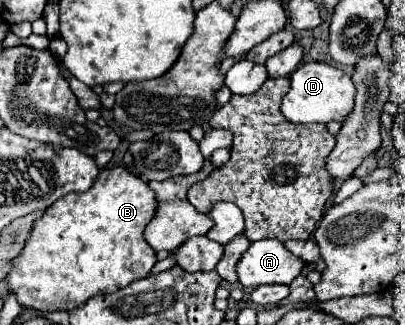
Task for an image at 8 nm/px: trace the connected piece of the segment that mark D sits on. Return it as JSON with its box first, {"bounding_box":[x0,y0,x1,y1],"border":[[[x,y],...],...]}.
{"bounding_box":[281,63,355,123],"border":[[[303,63],[289,79],[291,91],[285,95],[281,111],[291,123],[343,123],[355,105],[355,83],[345,71],[327,63]]]}

